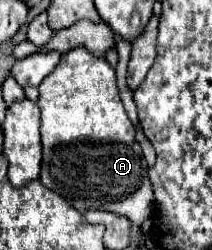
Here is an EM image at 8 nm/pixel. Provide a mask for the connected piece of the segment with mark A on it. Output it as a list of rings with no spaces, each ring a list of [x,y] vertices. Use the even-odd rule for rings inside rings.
[[[74,48],[60,58],[58,68],[38,86],[42,110],[42,172],[40,182],[64,196],[78,212],[106,210],[132,220],[132,212],[154,212],[154,194],[148,180],[148,164],[136,142],[136,130],[122,106],[116,72],[104,56],[92,56],[88,48]]]

